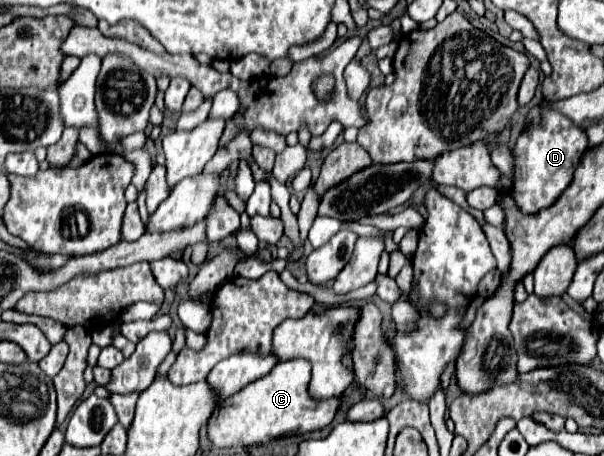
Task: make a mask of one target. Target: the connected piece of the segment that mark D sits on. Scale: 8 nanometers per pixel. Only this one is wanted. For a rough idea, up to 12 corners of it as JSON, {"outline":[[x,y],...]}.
{"outline":[[546,109],[514,149],[516,205],[552,205],[588,147]]}

